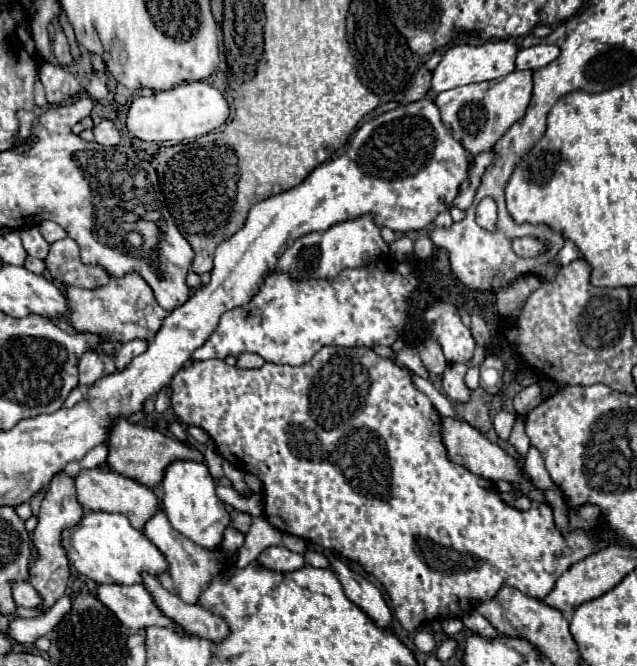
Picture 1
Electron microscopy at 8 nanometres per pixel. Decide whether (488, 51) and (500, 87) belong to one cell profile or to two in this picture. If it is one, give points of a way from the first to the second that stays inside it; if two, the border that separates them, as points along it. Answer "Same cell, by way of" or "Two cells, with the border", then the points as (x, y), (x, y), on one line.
Two cells, with the border (433, 94), (439, 94), (439, 92), (472, 84), (473, 82), (494, 80), (495, 78), (506, 76), (516, 69)

